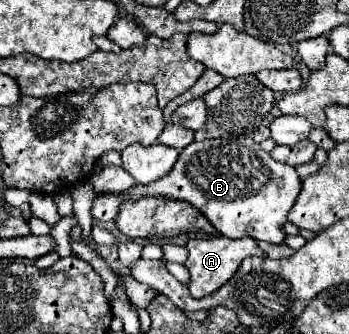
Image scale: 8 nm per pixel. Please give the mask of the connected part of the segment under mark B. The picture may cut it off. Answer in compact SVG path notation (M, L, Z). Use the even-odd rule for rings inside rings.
M219 138L203 140L187 146L171 172L153 184L135 184L127 192L119 194L95 194L91 216L101 222L115 220L119 206L125 200L139 200L143 196L165 196L171 200L183 200L193 204L199 212L207 216L213 228L227 238L251 236L255 240L265 240L271 244L281 244L285 240L283 226L287 224L287 212L295 204L301 192L301 180L293 166L275 162L253 138Z

